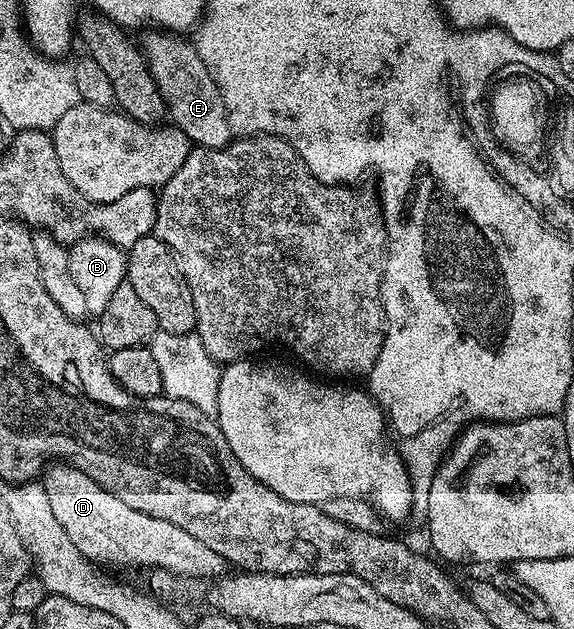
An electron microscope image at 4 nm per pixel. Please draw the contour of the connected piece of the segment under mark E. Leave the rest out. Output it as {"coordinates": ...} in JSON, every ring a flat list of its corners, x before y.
{"coordinates":[[148,31,143,33,145,36,144,44,142,40,142,51,144,59,148,62,150,74,162,94,164,106,170,120,172,116,171,123,175,125,175,127,181,128,181,130,188,135,188,139,192,141,193,145,201,148,225,148,225,146,231,144,234,139,234,133,230,126,226,102,222,102,222,94,218,90,218,86,214,82,210,70,206,70,206,62,202,62,202,58,198,58,195,47,193,47,189,41,188,44,184,41,187,39,177,38,167,31]]}

